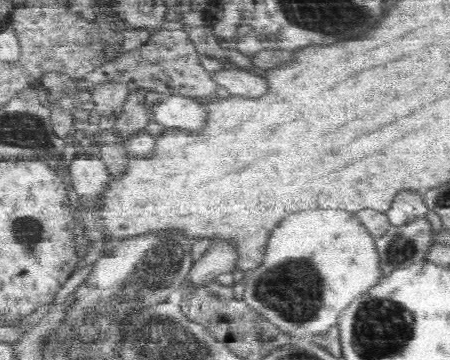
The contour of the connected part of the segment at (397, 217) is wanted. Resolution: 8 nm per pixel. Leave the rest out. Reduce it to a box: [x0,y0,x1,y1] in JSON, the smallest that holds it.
[386,189,429,225]

